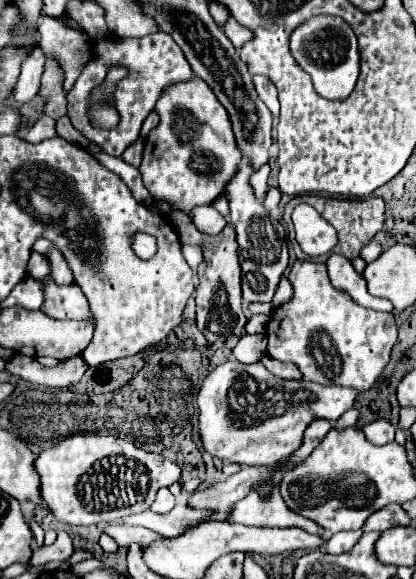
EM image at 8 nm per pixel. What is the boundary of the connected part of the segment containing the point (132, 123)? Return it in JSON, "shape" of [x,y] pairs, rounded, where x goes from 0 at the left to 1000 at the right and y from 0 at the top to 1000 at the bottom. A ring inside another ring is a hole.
{"shape":[[[370,57],[370,60],[337,64],[337,67],[293,67],[293,64],[274,64],[274,60],[245,64],[236,71],[221,67],[216,71],[216,98],[207,102],[192,133],[183,136],[178,150],[163,161],[163,202],[197,233],[207,233],[231,250],[240,250],[260,268],[288,271],[298,264],[298,257],[332,240],[341,209],[365,192],[385,157],[409,143],[447,140],[462,133],[466,133],[466,126],[447,105],[447,98],[438,95],[438,85],[428,85],[423,71],[404,57]],[[284,112],[308,123],[308,130],[293,140],[284,140],[279,161],[274,161],[274,178],[288,195],[288,212],[279,223],[260,226],[255,233],[226,233],[226,219],[216,216],[216,209],[207,202],[212,161],[216,161],[216,154],[226,154],[231,147],[245,143],[245,136],[255,133],[264,116],[284,116]]]}

